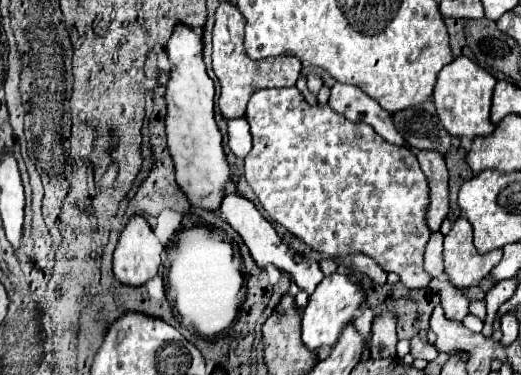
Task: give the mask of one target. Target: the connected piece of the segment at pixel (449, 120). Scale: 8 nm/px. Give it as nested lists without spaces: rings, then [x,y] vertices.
[[[457,56],[453,62],[443,66],[433,90],[433,102],[437,108],[437,116],[441,124],[449,130],[449,134],[475,138],[493,132],[495,126],[489,120],[489,106],[495,82],[497,80],[493,74],[489,74],[485,68],[481,68],[467,56]]]

